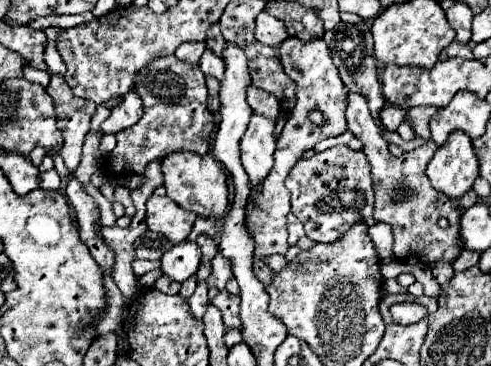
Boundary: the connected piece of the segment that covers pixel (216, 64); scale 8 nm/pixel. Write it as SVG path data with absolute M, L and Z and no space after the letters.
M207 49L201 57L201 63L199 63L203 75L207 77L215 77L217 81L223 79L223 73L225 73L225 61L221 57L217 57L215 53L211 53L211 49Z

